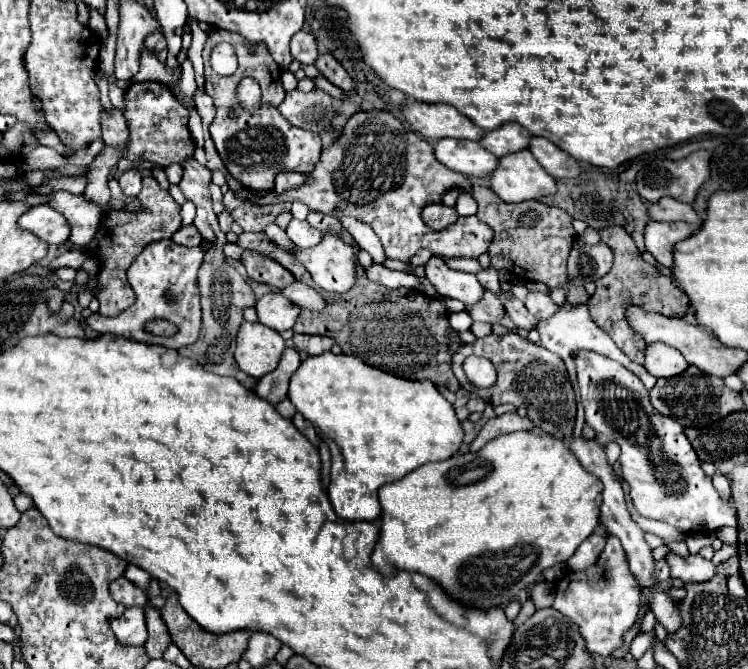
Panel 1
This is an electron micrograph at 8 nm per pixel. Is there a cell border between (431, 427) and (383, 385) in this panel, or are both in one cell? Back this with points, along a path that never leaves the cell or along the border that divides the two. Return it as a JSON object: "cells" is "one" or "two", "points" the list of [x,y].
{"cells":"one","points":[[402,410]]}

